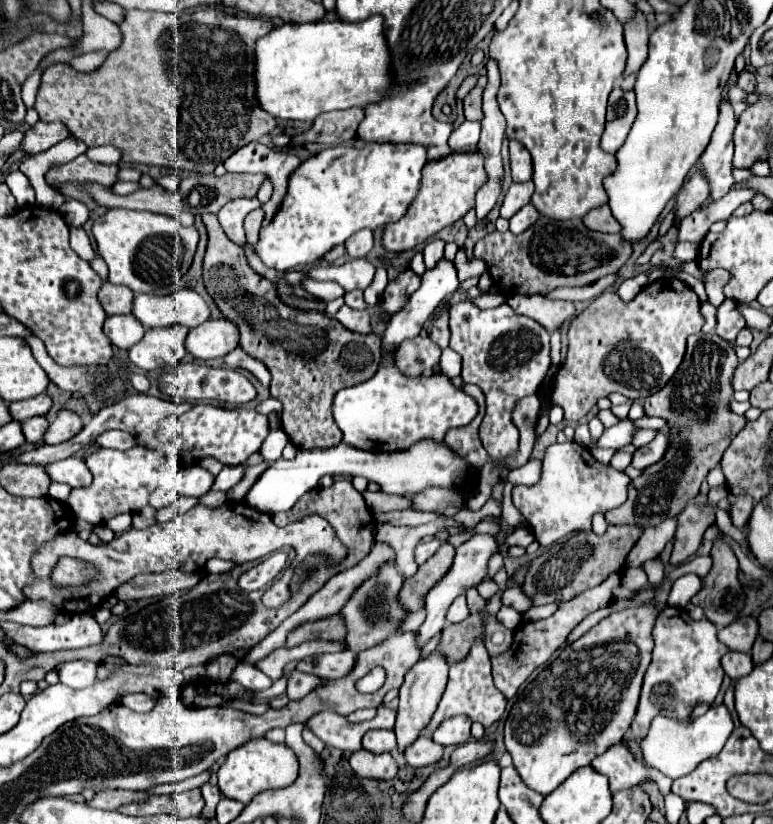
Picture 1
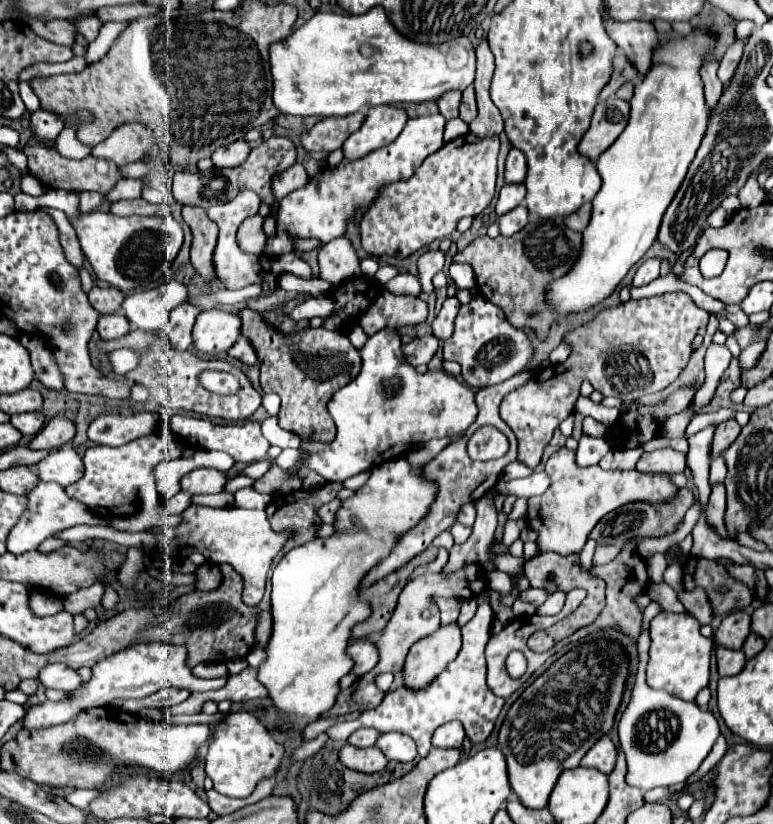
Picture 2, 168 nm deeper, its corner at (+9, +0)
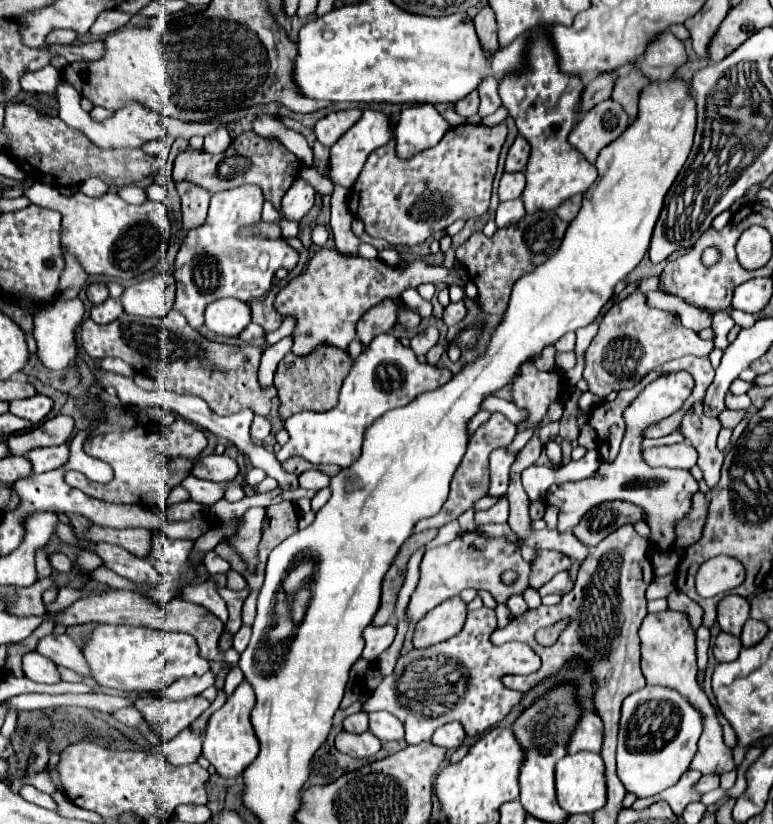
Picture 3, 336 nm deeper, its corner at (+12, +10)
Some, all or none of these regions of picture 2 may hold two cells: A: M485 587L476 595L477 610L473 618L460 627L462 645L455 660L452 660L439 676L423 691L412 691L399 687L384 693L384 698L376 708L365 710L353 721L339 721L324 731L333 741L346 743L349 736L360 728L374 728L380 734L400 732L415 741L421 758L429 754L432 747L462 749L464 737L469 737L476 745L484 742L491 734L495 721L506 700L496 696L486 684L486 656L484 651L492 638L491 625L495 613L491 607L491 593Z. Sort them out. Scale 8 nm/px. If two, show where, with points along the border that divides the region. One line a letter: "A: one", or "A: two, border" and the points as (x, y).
A: two, border (466, 736), (463, 726), (458, 720), (449, 720), (432, 734), (432, 746)

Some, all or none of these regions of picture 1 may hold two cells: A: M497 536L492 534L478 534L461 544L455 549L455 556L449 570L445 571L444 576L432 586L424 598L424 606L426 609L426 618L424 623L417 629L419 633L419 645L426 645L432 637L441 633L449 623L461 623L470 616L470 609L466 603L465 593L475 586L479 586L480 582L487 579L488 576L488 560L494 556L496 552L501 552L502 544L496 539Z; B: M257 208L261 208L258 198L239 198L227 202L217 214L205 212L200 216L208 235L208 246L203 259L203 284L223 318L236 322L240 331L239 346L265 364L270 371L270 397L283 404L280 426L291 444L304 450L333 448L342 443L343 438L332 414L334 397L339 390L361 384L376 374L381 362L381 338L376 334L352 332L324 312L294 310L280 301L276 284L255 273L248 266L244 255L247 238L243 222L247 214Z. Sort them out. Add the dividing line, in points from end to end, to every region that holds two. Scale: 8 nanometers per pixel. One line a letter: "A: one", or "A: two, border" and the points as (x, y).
A: two, border (464, 595), (460, 595), (447, 609), (446, 621), (448, 623)
B: two, border (217, 214), (217, 220), (223, 231), (243, 249)

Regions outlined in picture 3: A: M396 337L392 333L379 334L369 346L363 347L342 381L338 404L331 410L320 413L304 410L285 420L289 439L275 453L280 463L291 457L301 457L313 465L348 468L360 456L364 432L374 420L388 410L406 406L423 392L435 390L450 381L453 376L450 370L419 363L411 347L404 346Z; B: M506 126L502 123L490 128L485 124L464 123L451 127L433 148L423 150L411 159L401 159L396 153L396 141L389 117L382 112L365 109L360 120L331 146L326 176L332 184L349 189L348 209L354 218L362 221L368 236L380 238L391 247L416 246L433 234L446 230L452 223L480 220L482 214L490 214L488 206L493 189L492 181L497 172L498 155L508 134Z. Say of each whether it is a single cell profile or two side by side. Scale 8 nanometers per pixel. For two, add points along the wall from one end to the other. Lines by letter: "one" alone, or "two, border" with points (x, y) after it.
A: one
B: two, border (393, 137), (377, 147), (368, 156), (354, 183), (348, 188)

